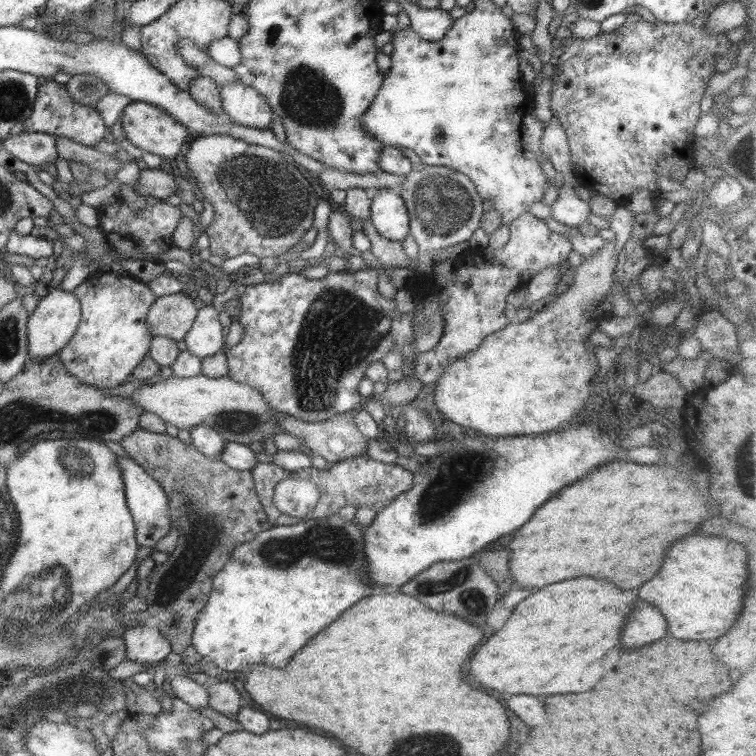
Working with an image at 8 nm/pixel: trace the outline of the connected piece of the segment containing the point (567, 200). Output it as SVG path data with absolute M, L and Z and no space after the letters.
M561 186L558 198L550 206L551 219L563 226L576 227L590 214L588 204L580 200L571 187Z

